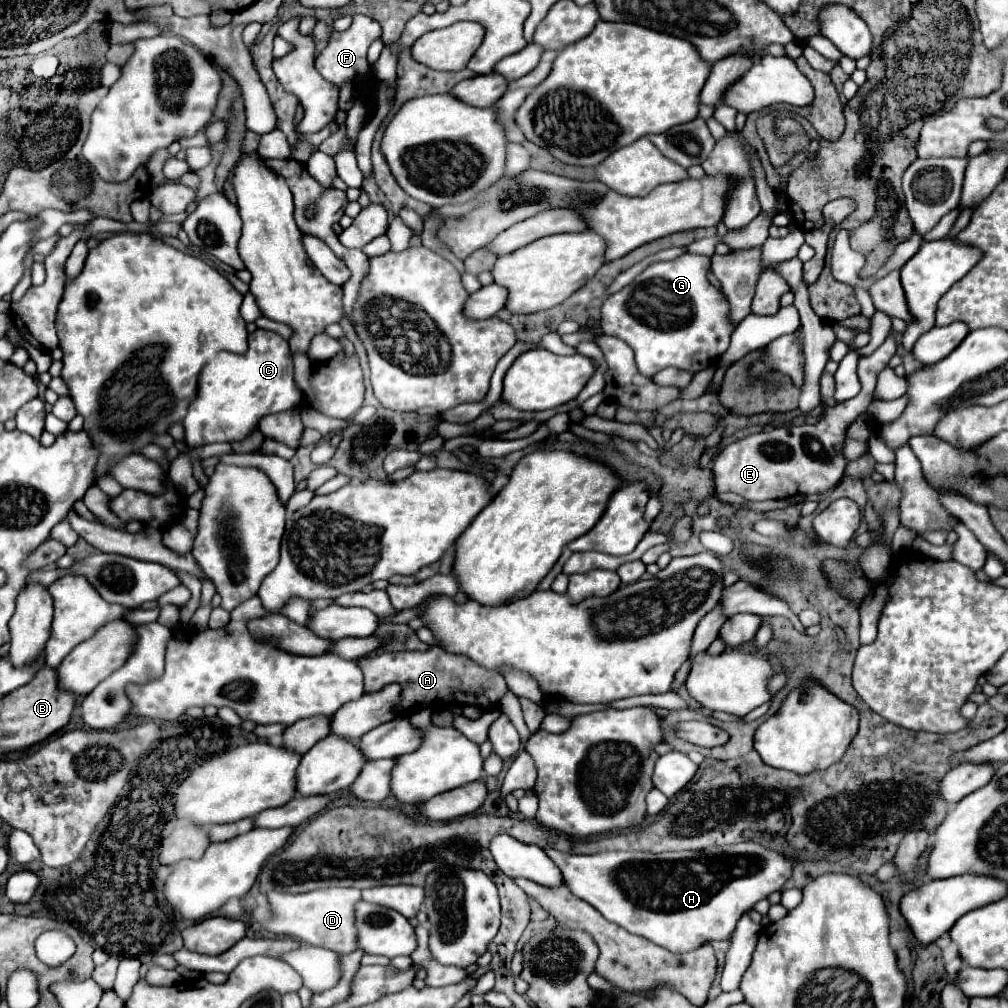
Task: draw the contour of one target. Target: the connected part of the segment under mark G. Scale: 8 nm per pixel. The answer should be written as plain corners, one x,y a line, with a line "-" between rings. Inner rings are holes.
701,254
653,262
603,304
601,330
625,340
633,348
641,374
653,376
667,366
699,372
727,350
733,332
727,320
729,304
707,280
709,266
709,256

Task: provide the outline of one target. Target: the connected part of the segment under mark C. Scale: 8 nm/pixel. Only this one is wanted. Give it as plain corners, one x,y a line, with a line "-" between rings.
257,328
249,334
249,350
245,354
219,352
203,366
197,398
183,420
185,444
201,446
243,440
263,416
299,408
301,400
303,396
293,382
289,342
275,332

